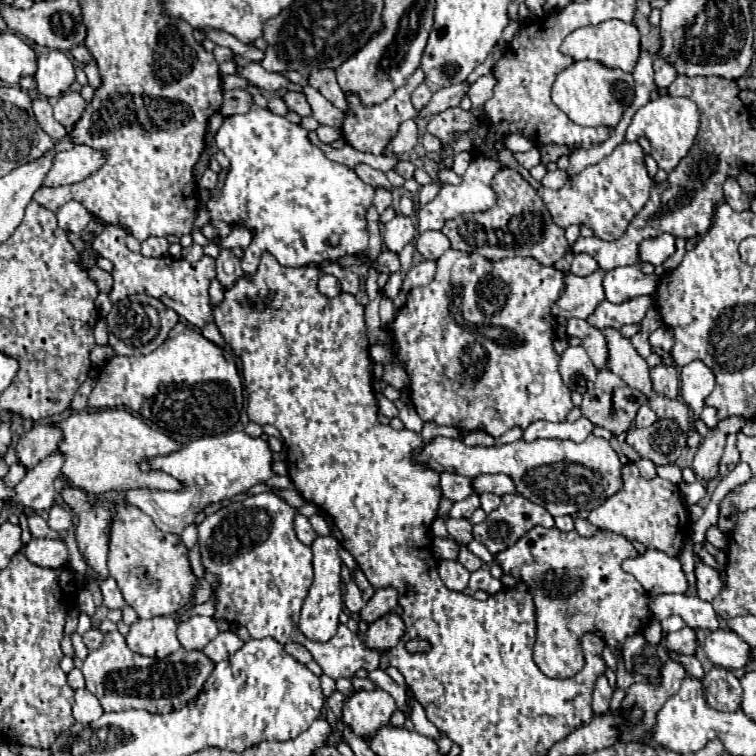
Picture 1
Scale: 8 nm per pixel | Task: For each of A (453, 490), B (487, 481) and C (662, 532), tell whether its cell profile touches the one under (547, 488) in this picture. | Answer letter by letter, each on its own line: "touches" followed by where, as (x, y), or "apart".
A: touches (457, 474)
B: touches (500, 472)
C: touches (613, 493)

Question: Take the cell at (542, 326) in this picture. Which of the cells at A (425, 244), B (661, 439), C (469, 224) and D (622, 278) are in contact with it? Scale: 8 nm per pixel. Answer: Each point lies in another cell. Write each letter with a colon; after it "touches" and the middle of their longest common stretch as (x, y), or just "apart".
A: touches (442, 254)
B: apart
C: touches (502, 258)
D: apart

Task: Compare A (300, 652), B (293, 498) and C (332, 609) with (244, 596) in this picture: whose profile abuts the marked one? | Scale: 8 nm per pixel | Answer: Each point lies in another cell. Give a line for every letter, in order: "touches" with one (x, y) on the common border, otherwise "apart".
A: touches (292, 641)
B: touches (287, 502)
C: touches (301, 607)

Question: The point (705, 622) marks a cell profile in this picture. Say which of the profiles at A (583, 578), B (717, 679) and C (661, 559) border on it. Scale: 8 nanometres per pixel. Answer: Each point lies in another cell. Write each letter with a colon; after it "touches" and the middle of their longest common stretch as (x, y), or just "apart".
A: touches (649, 609)
B: apart
C: touches (668, 593)

